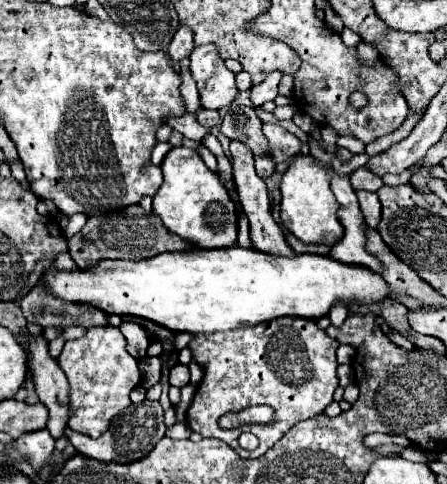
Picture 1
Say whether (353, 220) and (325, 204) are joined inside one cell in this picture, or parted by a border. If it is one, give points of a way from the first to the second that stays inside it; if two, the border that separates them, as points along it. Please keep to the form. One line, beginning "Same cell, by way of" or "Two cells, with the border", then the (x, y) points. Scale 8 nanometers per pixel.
Two cells, with the border (328, 167), (331, 173), (331, 188), (339, 205), (338, 219), (344, 228), (344, 234), (340, 242), (331, 248)

